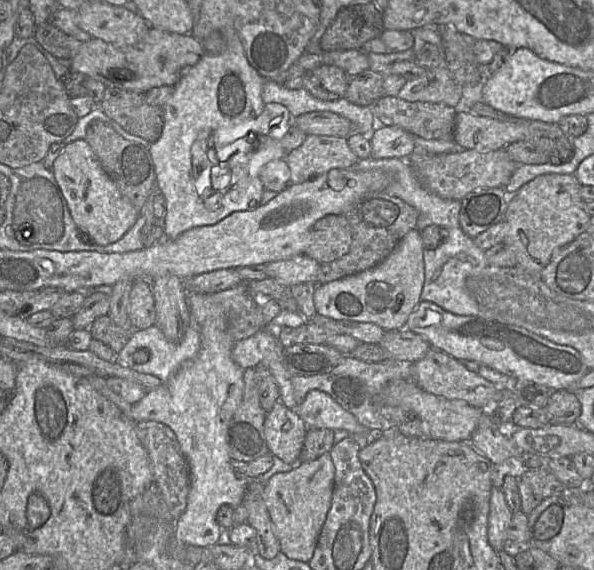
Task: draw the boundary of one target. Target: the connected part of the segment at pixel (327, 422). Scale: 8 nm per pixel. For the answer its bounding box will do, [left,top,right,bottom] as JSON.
[294,390,375,436]

